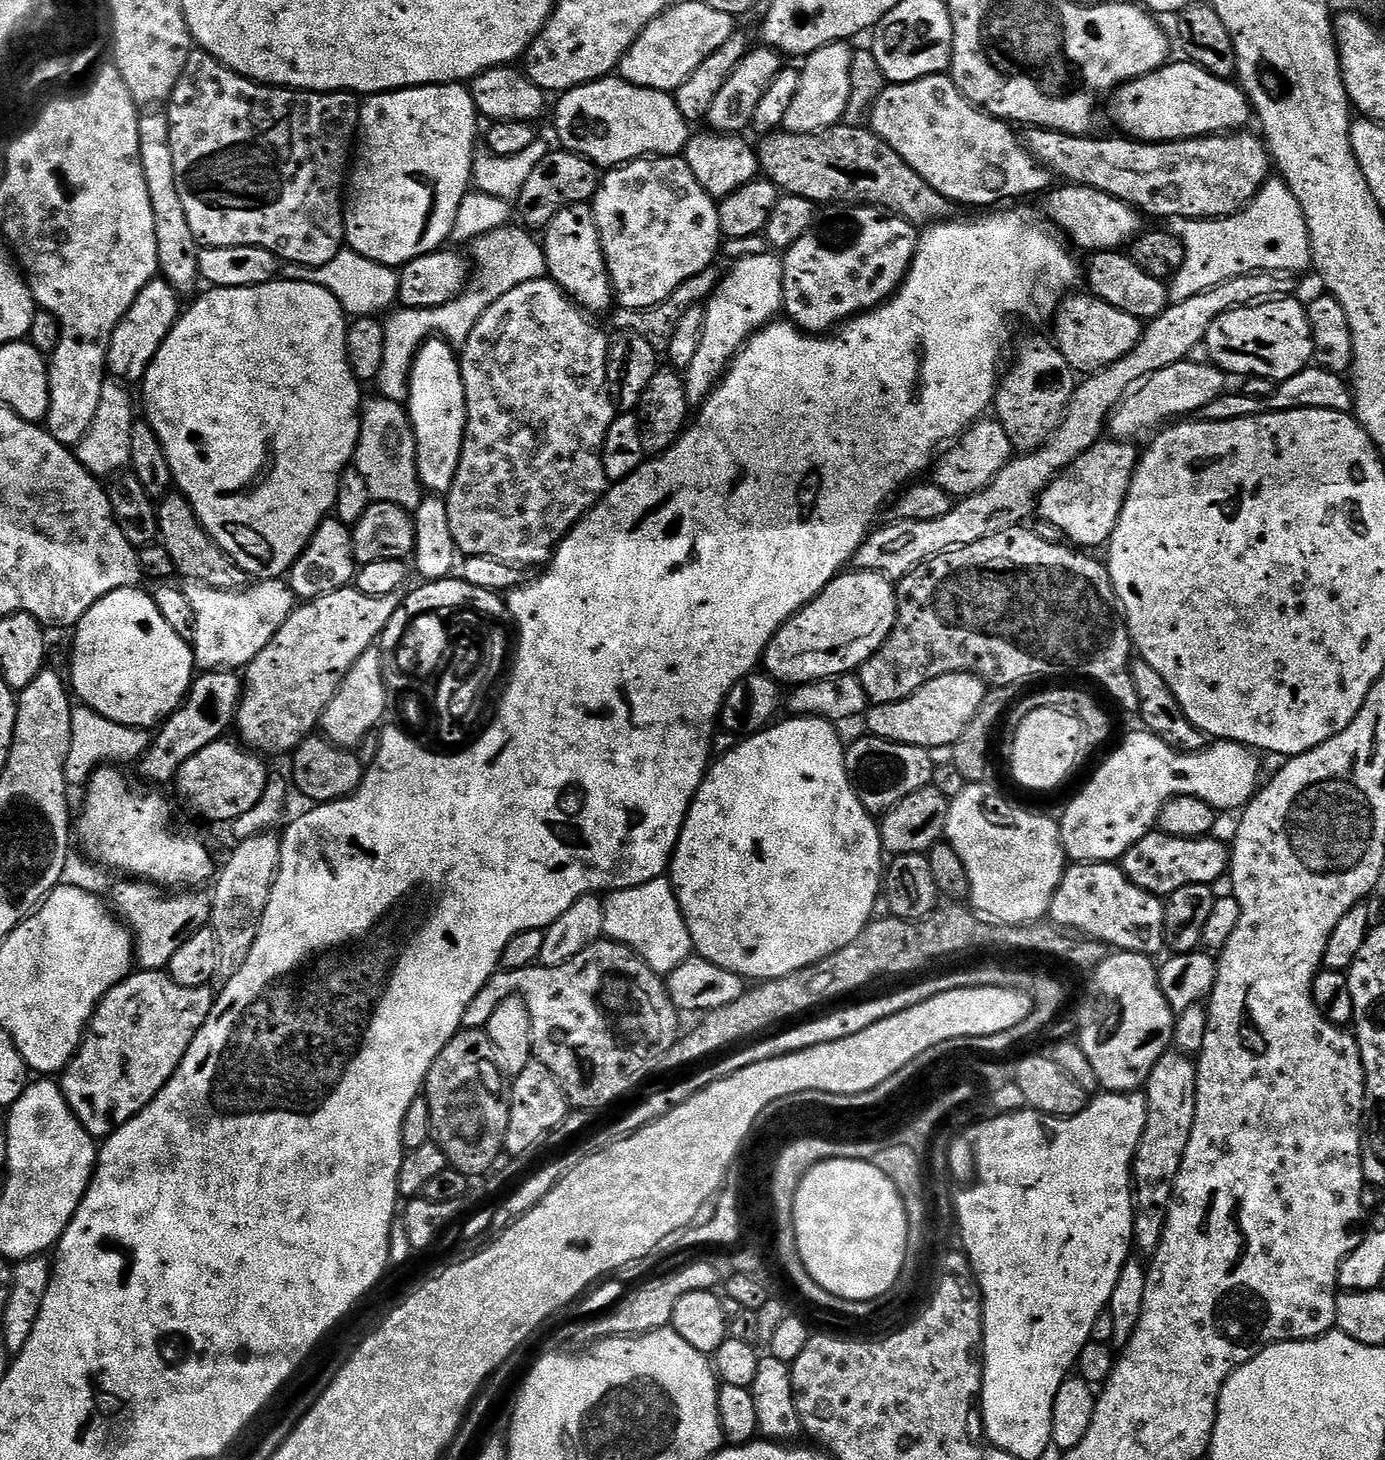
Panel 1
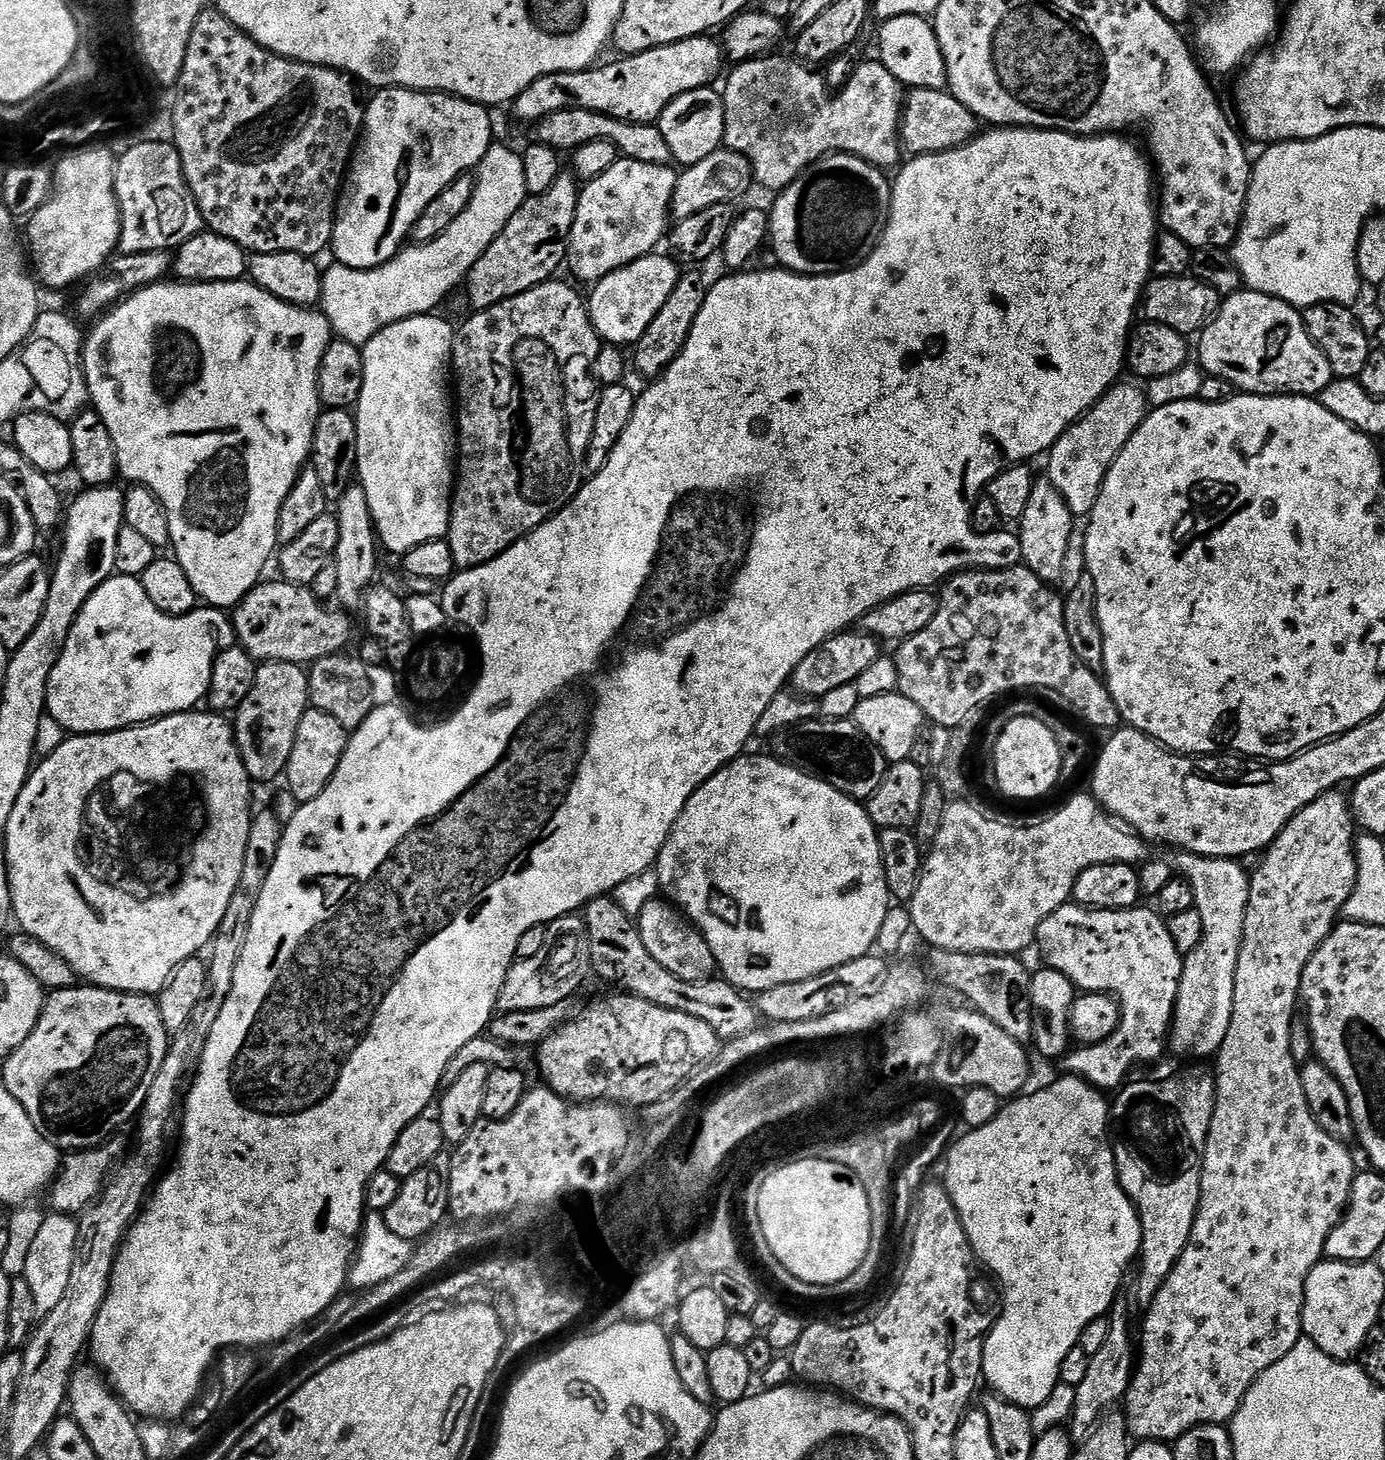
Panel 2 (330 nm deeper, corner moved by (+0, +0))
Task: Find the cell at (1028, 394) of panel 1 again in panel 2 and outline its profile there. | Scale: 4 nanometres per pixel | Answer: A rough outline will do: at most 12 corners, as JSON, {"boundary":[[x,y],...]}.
{"boundary":[[1047,478],[1018,521],[1023,567],[1059,585],[1074,517]]}

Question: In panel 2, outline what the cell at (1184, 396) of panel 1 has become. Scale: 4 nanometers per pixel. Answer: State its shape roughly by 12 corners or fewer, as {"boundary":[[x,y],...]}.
{"boundary":[[1116,383],[1047,453],[1073,517],[1092,515],[1142,426],[1143,390]]}

